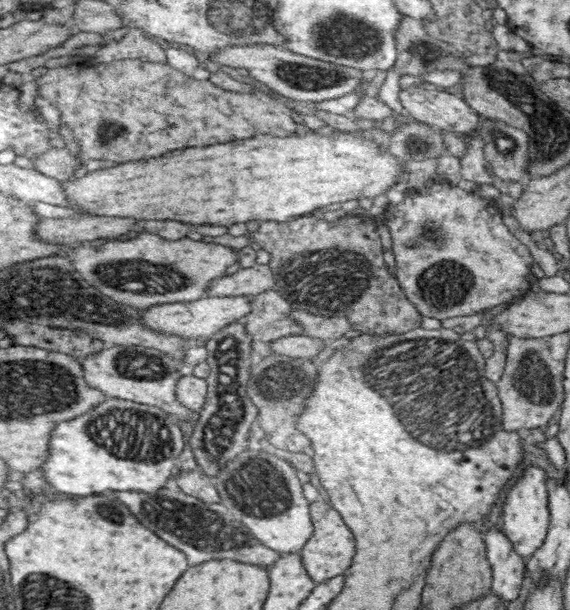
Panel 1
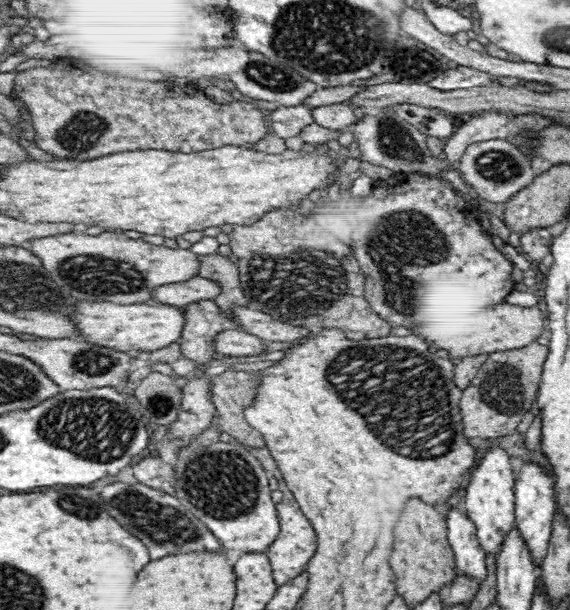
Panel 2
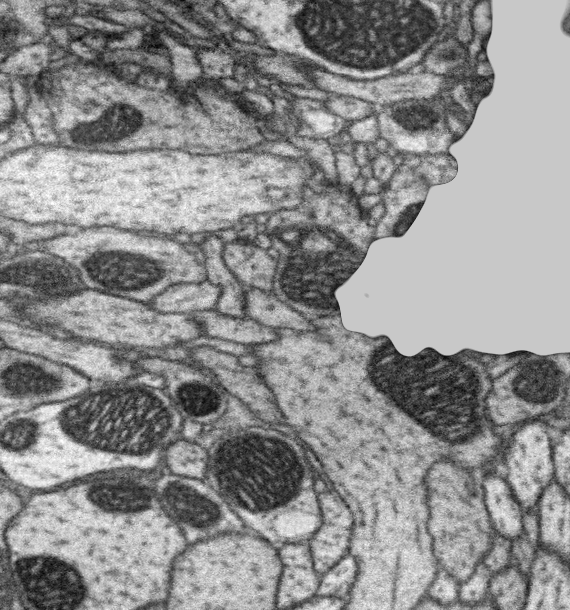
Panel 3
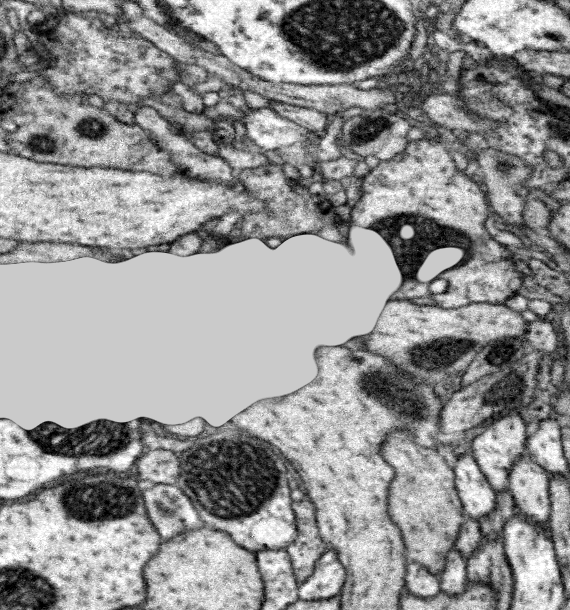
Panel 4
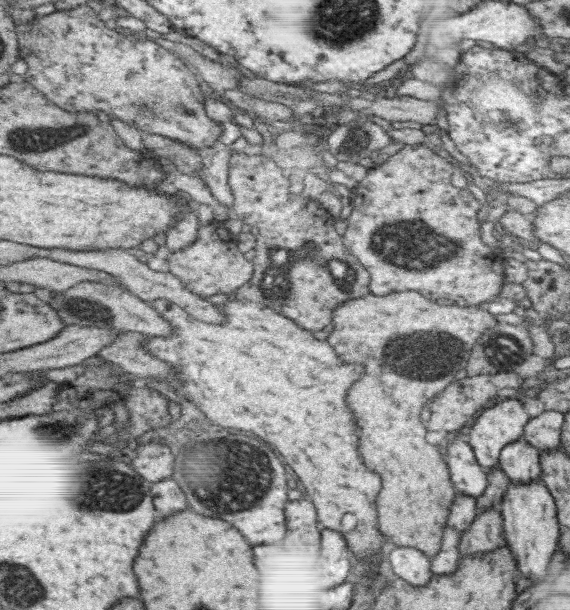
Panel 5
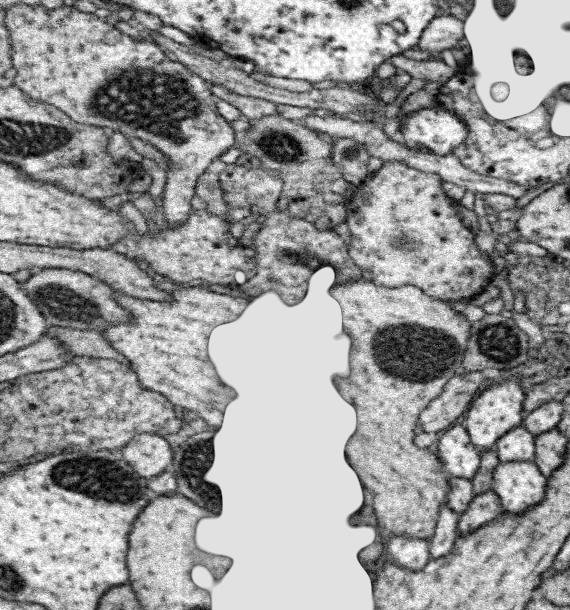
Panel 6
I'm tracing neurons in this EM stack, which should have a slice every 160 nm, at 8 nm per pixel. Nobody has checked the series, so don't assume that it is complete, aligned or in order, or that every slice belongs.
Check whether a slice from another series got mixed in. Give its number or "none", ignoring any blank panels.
none

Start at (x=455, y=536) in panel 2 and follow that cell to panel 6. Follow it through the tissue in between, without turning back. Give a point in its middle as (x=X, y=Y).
(x=456, y=453)

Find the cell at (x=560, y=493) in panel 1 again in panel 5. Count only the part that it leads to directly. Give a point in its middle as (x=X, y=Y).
(x=544, y=433)

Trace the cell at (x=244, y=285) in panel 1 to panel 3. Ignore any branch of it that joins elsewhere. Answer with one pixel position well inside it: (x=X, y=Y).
(x=183, y=299)

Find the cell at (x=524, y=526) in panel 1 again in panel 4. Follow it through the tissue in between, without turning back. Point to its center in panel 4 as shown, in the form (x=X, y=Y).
(x=495, y=452)

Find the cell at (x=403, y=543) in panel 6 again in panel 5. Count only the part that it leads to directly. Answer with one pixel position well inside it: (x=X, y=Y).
(x=409, y=564)

